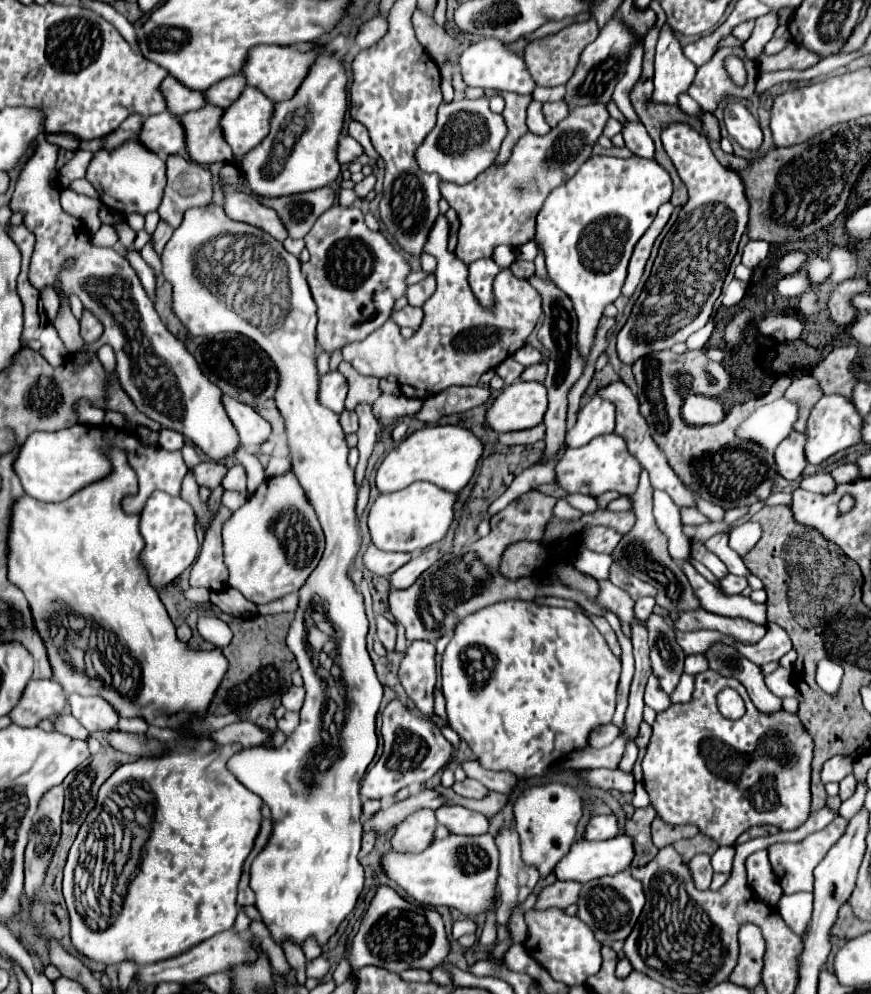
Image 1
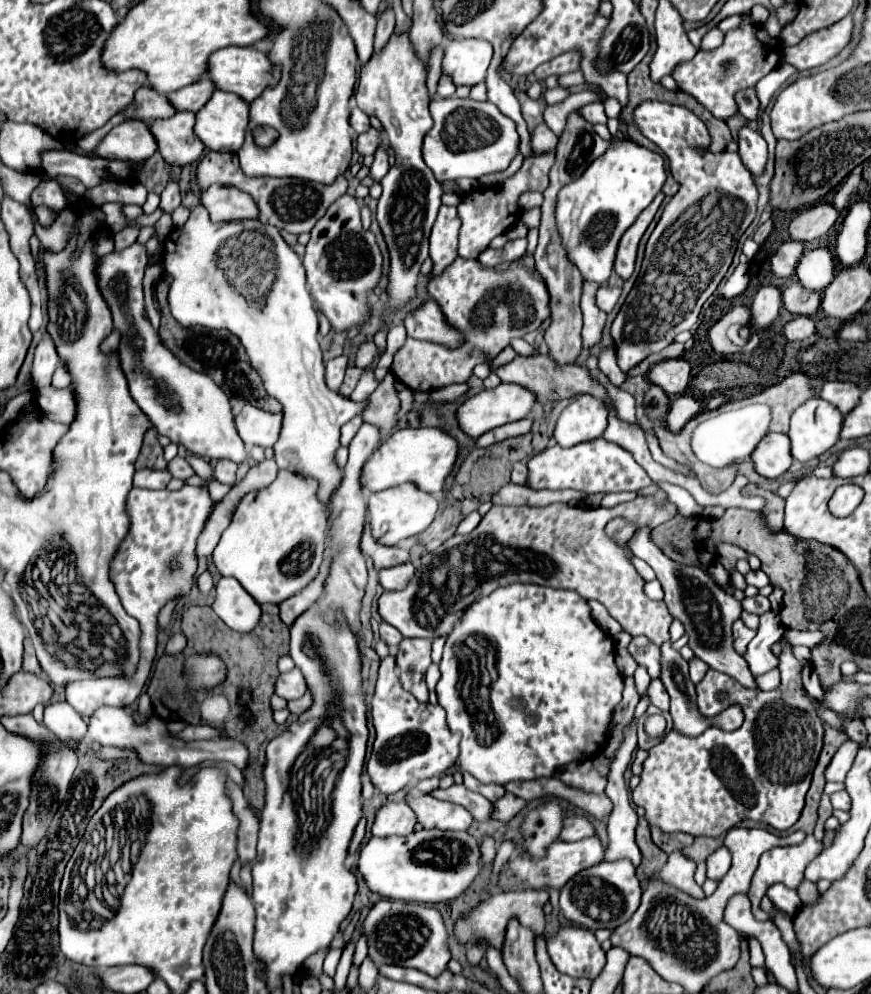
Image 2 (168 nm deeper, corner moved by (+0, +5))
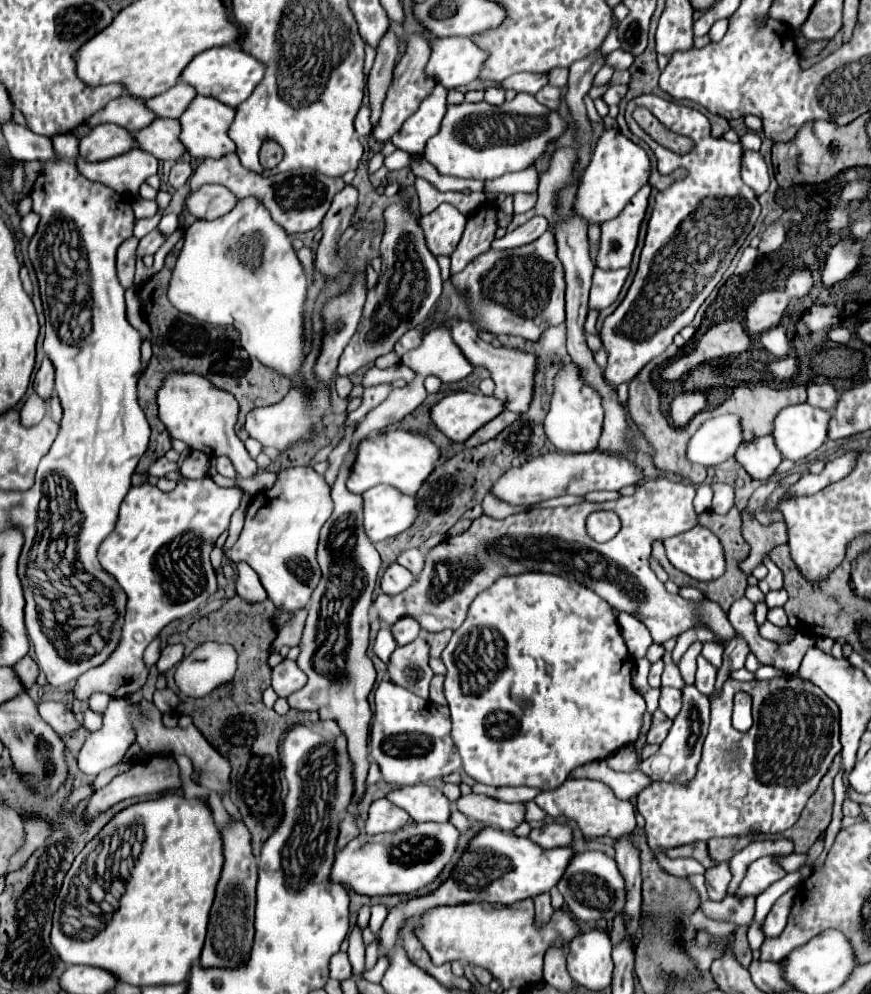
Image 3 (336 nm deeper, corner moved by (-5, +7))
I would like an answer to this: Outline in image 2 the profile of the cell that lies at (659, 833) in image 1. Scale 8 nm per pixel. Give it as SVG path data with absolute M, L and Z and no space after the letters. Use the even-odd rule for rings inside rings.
M652 827L652 841L666 853L672 853L672 851L680 851L682 847L690 845L694 841L692 835L686 835L686 833L664 833L664 831L658 831L658 827Z

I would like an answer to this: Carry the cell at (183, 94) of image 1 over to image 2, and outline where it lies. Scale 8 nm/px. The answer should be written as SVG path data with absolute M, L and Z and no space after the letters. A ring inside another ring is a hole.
M144 85L136 91L134 103L124 111L126 117L140 119L140 121L154 121L160 117L172 117L176 111L170 107L170 101L166 95L156 93L150 85Z

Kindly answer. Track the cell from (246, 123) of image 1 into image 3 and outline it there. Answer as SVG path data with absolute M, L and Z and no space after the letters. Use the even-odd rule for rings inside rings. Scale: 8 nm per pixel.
M197 95L191 101L191 105L185 109L185 113L179 117L179 125L181 125L179 141L183 141L183 147L195 159L223 157L227 153L235 151L235 143L227 137L227 129L233 123L233 119L235 119L235 109L233 107L227 107L221 101L215 101L211 97Z

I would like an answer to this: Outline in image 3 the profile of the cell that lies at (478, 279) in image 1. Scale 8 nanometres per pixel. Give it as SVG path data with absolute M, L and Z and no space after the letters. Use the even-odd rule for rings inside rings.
M535 215L533 219L529 219L527 223L519 225L517 229L505 233L505 237L495 239L493 241L493 249L511 249L511 247L521 247L527 245L531 241L535 241L537 237L541 237L545 231L549 229L549 223L543 215Z

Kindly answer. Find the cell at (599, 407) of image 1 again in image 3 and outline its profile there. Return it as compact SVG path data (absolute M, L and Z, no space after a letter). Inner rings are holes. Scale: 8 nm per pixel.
M565 363L553 381L553 397L549 403L549 411L545 415L545 435L553 443L555 449L563 453L589 453L597 447L599 435L603 429L603 405L599 393L585 385L583 377L579 375L577 365Z

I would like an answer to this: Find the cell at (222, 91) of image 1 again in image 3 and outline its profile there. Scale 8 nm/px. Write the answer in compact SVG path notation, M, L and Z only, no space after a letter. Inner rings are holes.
M179 83L173 89L167 89L165 93L147 99L145 105L147 105L147 109L151 109L155 113L155 117L177 119L187 109L187 105L191 103L191 99L195 95L197 95L195 89L191 89L185 83Z

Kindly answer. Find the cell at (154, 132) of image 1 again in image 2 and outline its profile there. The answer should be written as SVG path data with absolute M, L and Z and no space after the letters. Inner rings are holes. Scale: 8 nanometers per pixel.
M126 119L102 139L94 153L104 159L146 161L156 151L158 143L154 143L154 135L150 135L150 125L138 119Z

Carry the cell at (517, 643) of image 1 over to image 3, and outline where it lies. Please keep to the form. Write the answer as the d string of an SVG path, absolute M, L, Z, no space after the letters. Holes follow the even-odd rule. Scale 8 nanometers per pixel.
M539 571L521 573L515 577L509 577L509 575L499 577L499 581L495 581L491 587L487 587L487 591L479 593L473 599L467 619L453 633L441 659L447 667L445 697L449 701L451 719L453 719L451 739L461 753L465 773L471 779L475 779L477 783L485 783L485 785L493 785L493 787L527 785L527 787L539 787L539 789L551 791L551 789L557 789L575 767L591 763L591 761L601 761L601 759L609 757L613 751L633 745L641 733L645 701L631 685L633 661L629 659L629 651L619 633L619 625L613 615L613 609L605 599L601 599L591 589L579 585L577 581L567 581L565 577L559 577L553 573L539 573Z

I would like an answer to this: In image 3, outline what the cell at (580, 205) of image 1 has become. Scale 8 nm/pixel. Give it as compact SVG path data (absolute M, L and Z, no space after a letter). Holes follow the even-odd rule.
M605 129L595 143L595 149L591 153L591 163L587 165L581 185L577 189L575 211L581 217L585 217L589 223L603 223L607 219L615 219L629 203L629 199L643 185L647 185L649 169L651 169L649 157L639 145L629 141L625 135L621 135L615 129Z

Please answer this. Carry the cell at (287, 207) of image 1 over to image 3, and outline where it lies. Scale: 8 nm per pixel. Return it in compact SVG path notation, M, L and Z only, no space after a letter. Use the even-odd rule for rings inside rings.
M227 153L219 159L205 159L197 167L197 171L193 173L189 185L191 185L191 191L195 191L205 183L225 185L237 199L243 199L243 197L249 197L249 195L257 197L269 209L273 221L287 231L287 235L317 229L321 219L325 217L329 205L331 205L333 195L339 193L345 187L341 177L327 177L327 175L315 173L311 169L299 169L291 175L289 173L277 173L277 175L271 175L271 177L263 177L259 173L253 173L253 171L245 169L239 163L237 153Z

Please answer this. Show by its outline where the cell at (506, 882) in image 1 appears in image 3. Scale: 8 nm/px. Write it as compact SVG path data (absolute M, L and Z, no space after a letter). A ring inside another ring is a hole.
M543 893L543 895L537 895L535 899L535 911L537 911L537 923L547 923L551 913L553 913L553 907L551 907L551 897L549 893Z

